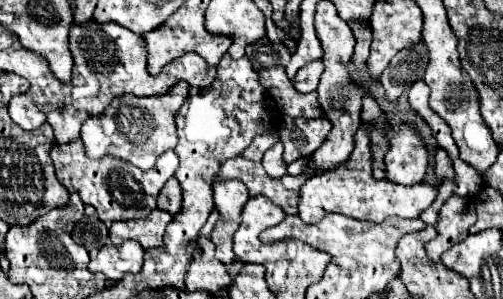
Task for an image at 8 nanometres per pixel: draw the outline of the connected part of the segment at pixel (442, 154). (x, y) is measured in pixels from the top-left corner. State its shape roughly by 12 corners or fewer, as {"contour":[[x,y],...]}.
{"contour":[[443,148],[435,154],[435,170],[441,178],[455,176],[451,160]]}

